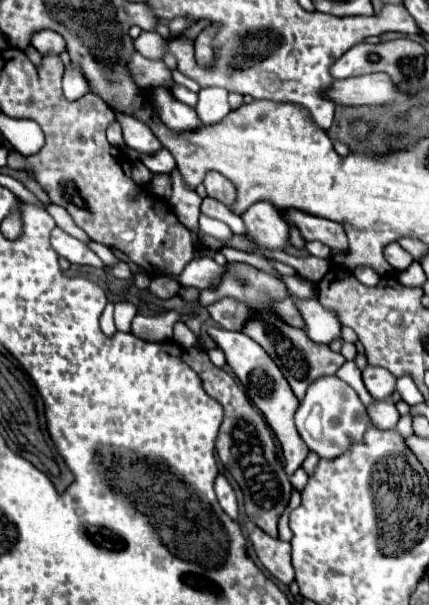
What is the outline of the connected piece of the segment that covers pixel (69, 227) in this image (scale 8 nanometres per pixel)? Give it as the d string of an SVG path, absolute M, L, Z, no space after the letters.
M51 203L48 205L46 210L55 220L55 223L59 228L80 241L85 243L90 242L88 235L73 222L71 216L65 208Z

